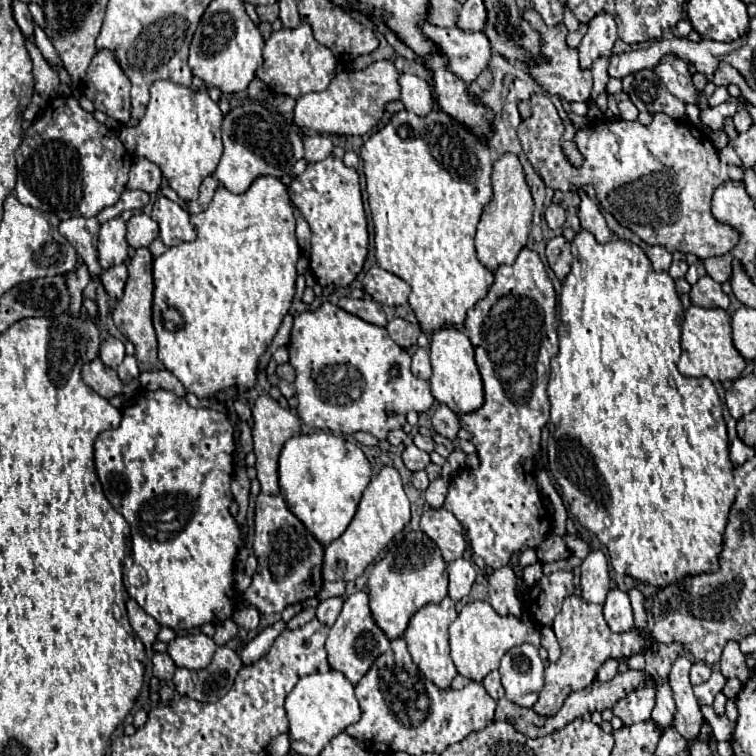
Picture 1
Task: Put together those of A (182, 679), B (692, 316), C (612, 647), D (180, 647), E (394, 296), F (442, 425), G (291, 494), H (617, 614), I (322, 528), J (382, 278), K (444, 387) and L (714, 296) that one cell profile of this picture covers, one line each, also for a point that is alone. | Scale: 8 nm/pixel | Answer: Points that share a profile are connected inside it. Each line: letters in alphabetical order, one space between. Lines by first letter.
A
B
C
D
E J
F
G I
H
K
L

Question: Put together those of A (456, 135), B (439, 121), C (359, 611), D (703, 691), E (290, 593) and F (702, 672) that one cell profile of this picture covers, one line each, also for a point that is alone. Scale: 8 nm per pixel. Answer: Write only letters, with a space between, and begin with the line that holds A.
A B
C
D
E
F

